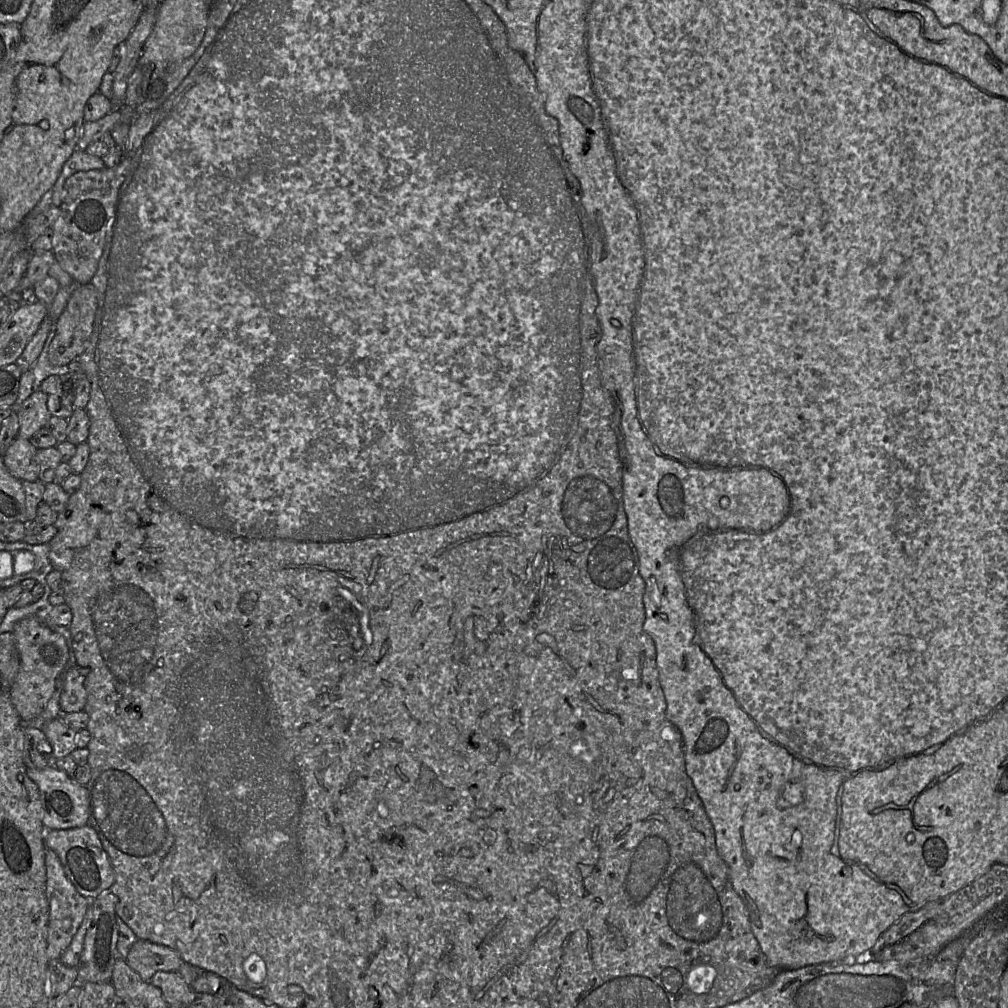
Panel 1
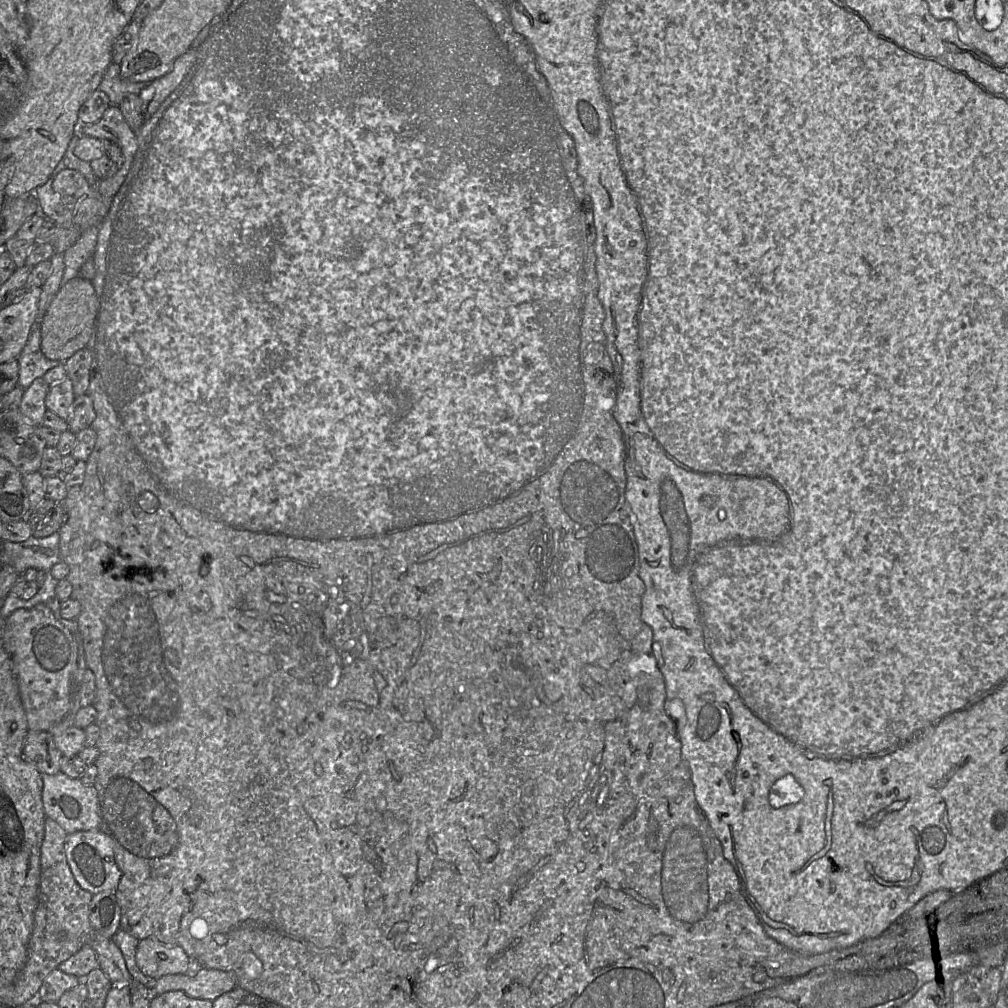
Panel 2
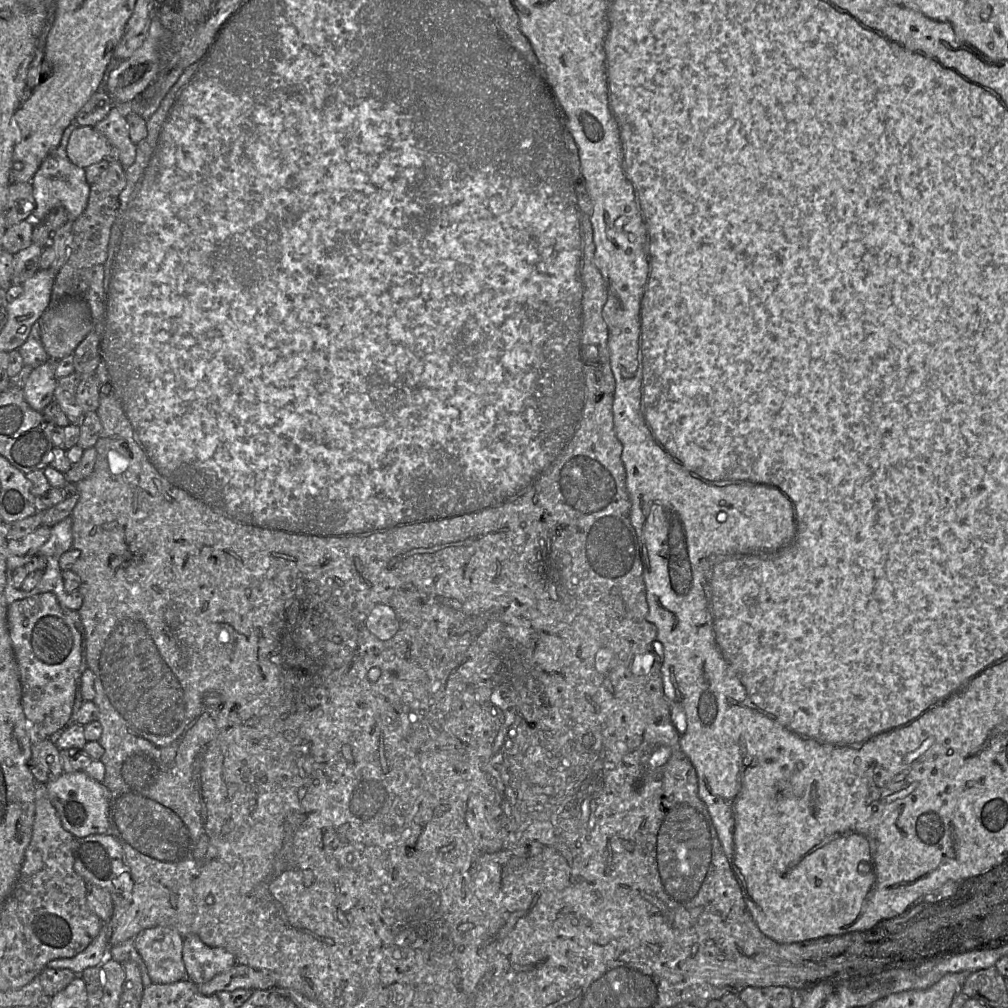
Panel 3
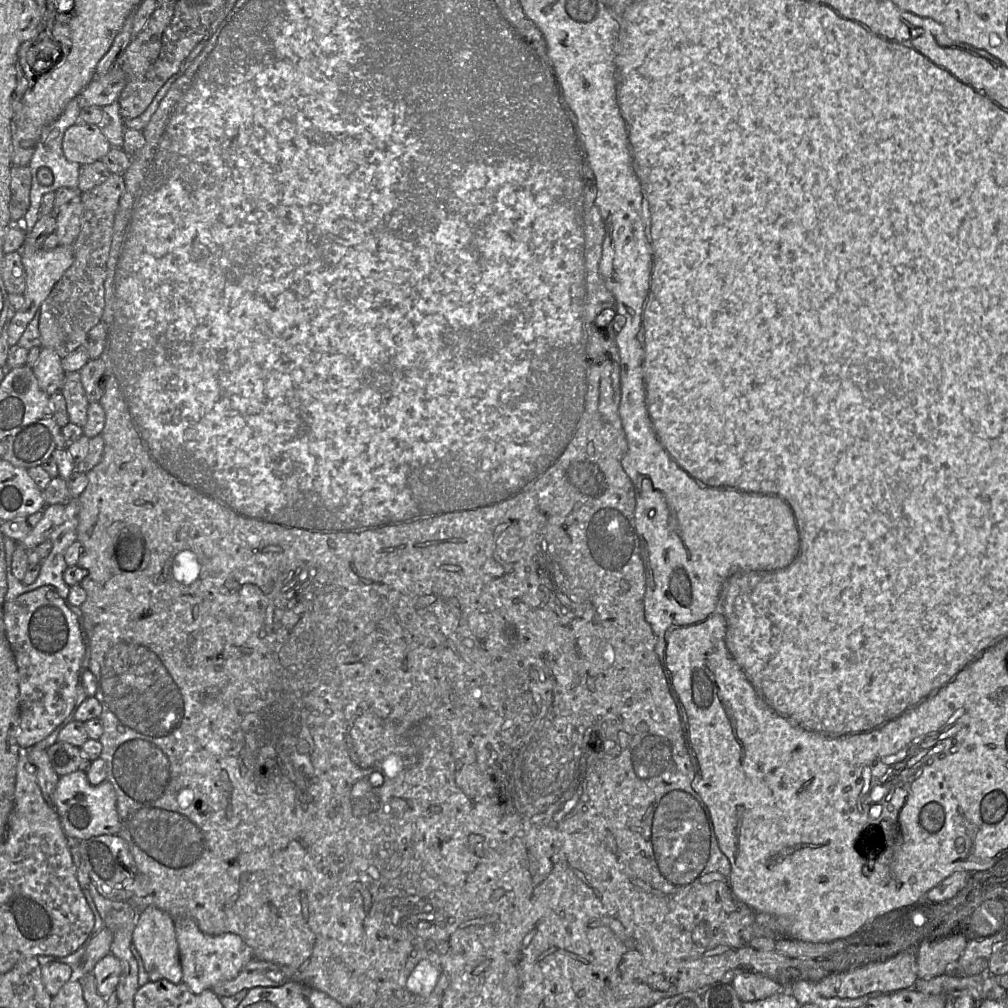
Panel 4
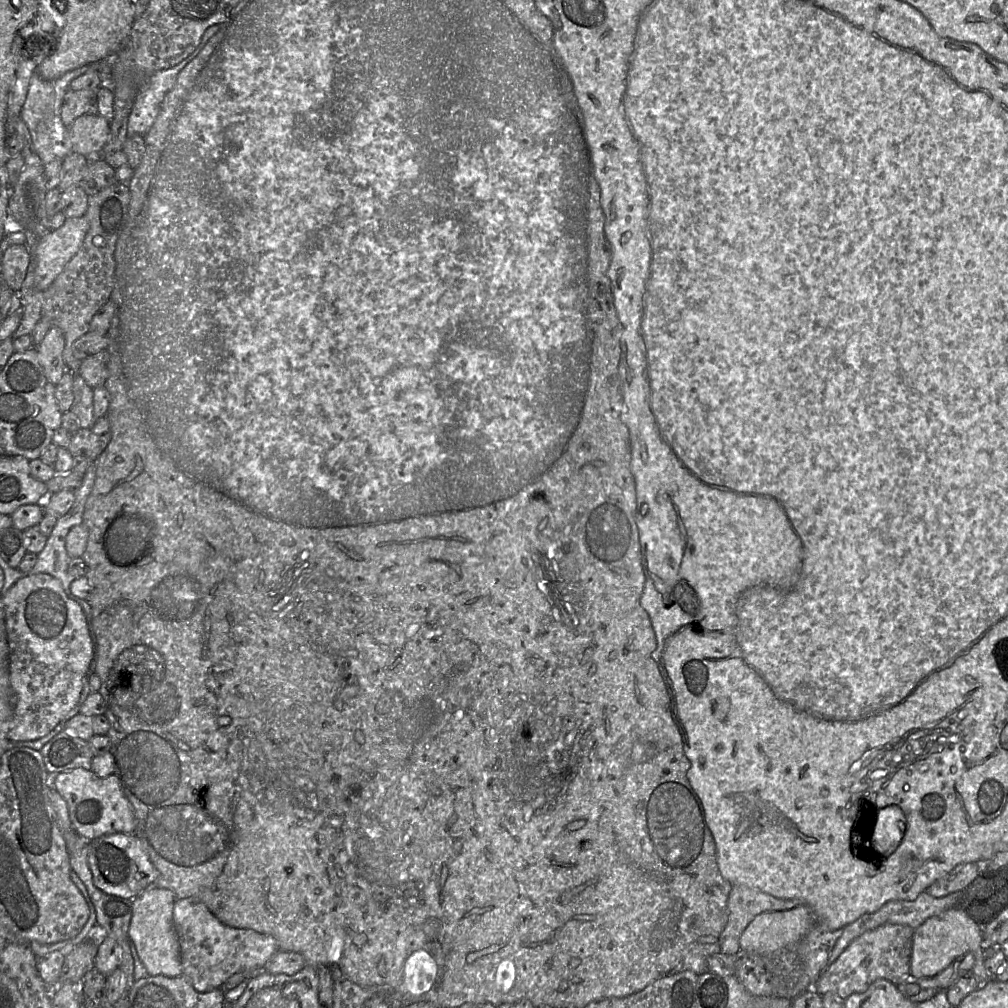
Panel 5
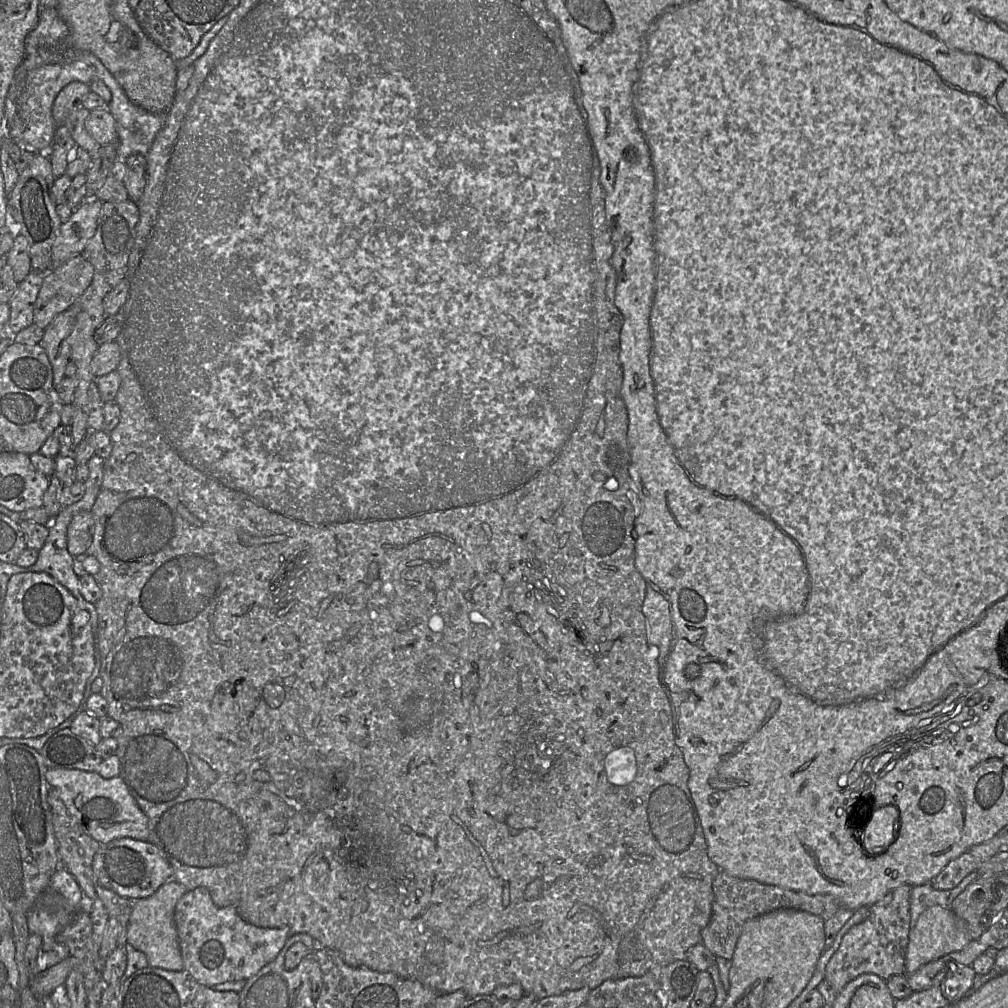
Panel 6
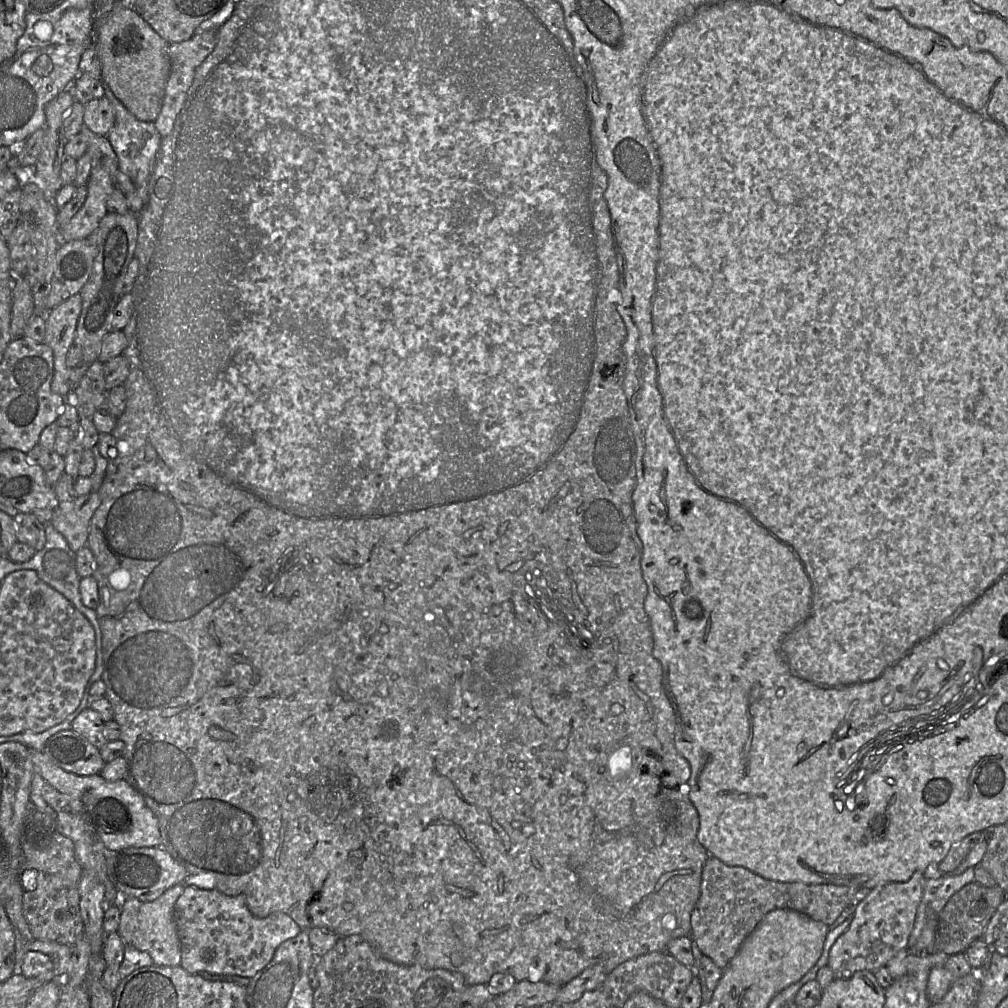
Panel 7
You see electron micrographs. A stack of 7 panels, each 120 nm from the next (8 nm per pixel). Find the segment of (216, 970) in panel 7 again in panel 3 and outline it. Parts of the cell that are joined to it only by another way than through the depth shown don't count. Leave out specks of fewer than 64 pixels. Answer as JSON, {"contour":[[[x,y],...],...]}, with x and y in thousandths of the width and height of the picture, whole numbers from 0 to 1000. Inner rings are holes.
{"contour":[[[195,929],[182,931],[182,954],[185,971],[202,976],[234,956],[231,946],[219,939],[207,939]]]}

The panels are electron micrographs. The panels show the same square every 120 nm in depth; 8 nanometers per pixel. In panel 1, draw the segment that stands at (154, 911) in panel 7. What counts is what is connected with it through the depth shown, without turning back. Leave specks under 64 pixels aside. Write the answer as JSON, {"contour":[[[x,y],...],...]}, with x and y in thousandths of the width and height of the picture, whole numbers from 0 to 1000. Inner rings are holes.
{"contour":[[[137,932],[124,954],[143,974],[149,975],[155,964],[176,964],[183,953],[168,939]]]}

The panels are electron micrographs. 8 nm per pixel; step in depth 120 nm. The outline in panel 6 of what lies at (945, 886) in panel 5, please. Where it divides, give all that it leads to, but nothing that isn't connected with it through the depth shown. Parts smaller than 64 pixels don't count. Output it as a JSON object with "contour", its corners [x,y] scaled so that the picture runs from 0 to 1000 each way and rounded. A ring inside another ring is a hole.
{"contour":[[[957,845],[944,853],[924,876],[930,883],[945,882],[950,879],[959,868],[965,864],[969,864],[973,856],[973,851]]]}

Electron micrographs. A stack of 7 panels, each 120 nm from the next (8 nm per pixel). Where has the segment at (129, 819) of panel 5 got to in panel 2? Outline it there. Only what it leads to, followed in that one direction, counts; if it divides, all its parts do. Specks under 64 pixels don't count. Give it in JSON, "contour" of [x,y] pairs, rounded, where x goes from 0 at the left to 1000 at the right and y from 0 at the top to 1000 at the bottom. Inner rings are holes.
{"contour":[[[59,765],[56,768],[41,768],[42,799],[46,812],[54,813],[66,827],[99,823],[98,792],[92,779],[84,779],[77,772],[70,772]]]}

